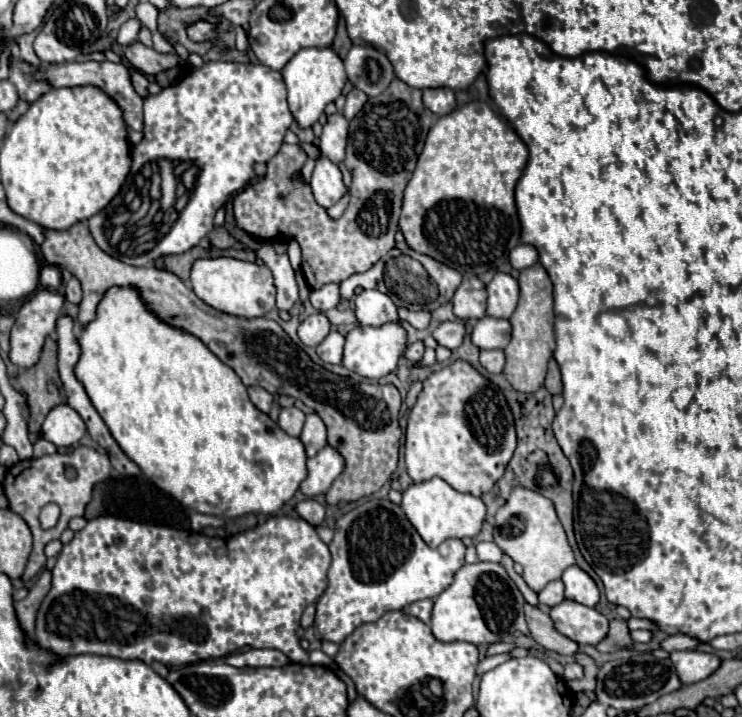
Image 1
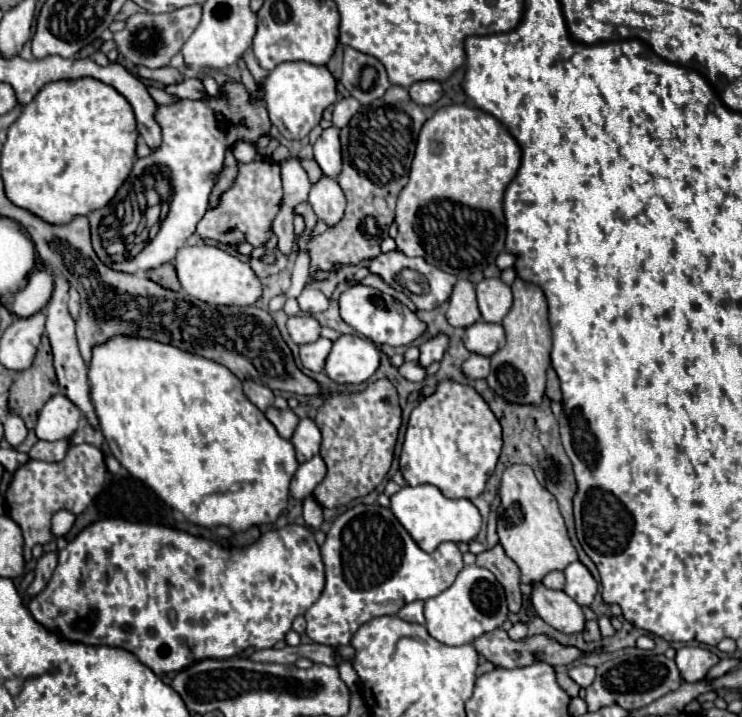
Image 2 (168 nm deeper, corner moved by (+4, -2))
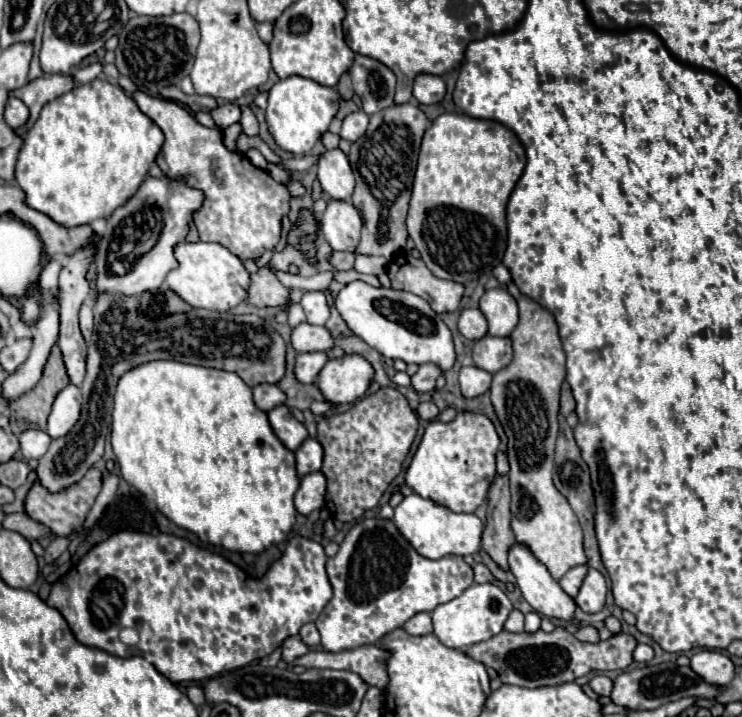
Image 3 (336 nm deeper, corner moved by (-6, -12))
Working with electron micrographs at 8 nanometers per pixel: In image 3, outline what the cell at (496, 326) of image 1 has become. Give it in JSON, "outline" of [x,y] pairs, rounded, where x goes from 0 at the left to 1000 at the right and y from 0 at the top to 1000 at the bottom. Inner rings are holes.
{"outline":[[[654,469],[640,477],[637,485],[637,505],[643,513],[667,522],[673,513],[681,513],[691,499],[691,485],[686,471]]]}

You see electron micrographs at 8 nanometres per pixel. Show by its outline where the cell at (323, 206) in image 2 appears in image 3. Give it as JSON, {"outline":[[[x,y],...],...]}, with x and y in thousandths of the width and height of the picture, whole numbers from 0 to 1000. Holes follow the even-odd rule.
{"outline":[[[443,279],[433,301],[433,321],[451,351],[478,351],[487,329],[487,301],[473,282]]]}

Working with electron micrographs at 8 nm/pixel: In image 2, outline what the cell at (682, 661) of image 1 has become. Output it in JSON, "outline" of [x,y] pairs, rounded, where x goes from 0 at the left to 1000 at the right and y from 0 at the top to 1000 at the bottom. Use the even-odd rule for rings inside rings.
{"outline":[[[920,901],[912,907],[912,915],[910,915],[910,926],[923,951],[950,948],[953,937],[966,923],[969,923],[969,918],[961,909],[956,909],[950,904],[937,904],[937,901]]]}

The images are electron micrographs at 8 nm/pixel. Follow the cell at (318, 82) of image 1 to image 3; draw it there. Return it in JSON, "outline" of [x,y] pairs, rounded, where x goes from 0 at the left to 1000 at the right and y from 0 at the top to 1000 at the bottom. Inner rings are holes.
{"outline":[[[392,106],[384,112],[376,112],[363,126],[363,142],[357,153],[357,167],[363,176],[363,187],[368,190],[371,201],[392,212],[398,218],[416,215],[425,198],[441,184],[443,170],[457,153],[457,131],[449,123],[433,120],[416,109],[408,106]]]}

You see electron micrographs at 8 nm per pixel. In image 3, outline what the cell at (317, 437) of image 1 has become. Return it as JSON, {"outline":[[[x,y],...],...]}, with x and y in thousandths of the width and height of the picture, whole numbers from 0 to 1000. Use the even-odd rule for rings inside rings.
{"outline":[[[414,611],[398,630],[400,639],[400,661],[411,664],[419,658],[433,656],[433,644],[435,644],[435,625],[427,614]]]}

